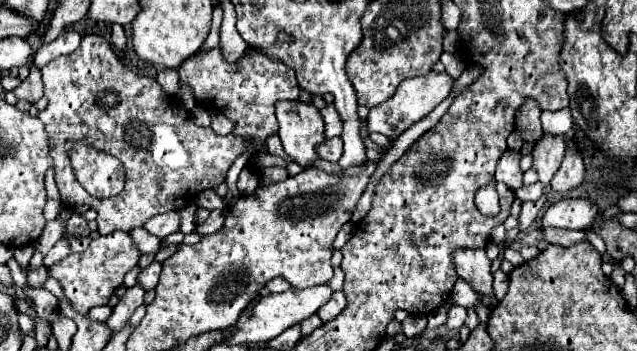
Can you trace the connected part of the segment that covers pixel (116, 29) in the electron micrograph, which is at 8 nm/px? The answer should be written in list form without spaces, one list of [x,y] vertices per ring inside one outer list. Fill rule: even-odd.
[[[113,26],[113,34],[111,34],[111,42],[113,42],[113,46],[117,48],[117,50],[125,50],[125,46],[127,46],[127,36],[125,36],[125,30],[121,28],[121,26]]]

